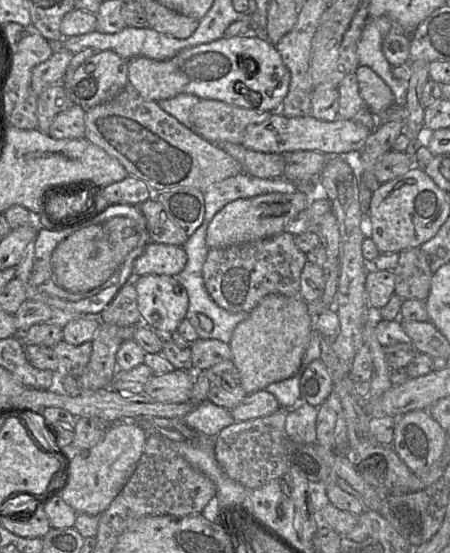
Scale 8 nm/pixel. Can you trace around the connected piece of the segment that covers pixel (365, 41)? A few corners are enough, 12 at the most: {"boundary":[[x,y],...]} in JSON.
{"boundary":[[370,17],[357,46],[359,63],[389,86],[394,104],[406,104],[407,82],[396,79],[382,51],[398,27],[389,17]]}

